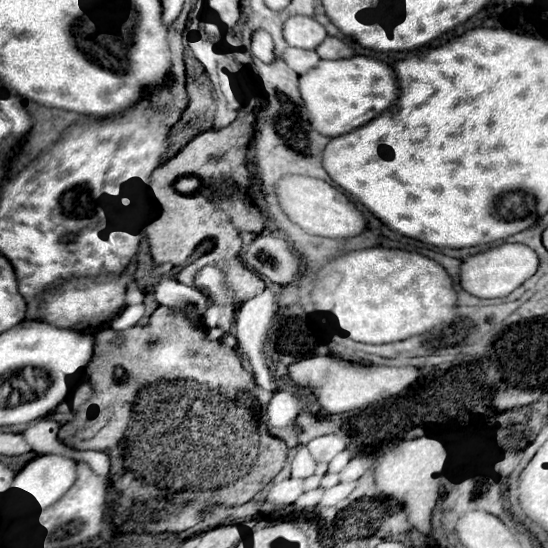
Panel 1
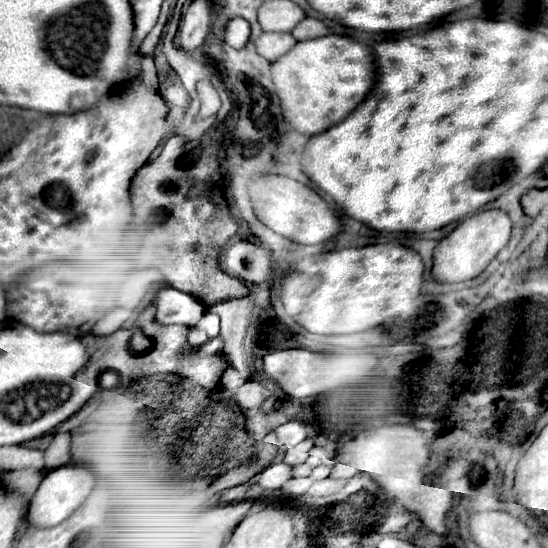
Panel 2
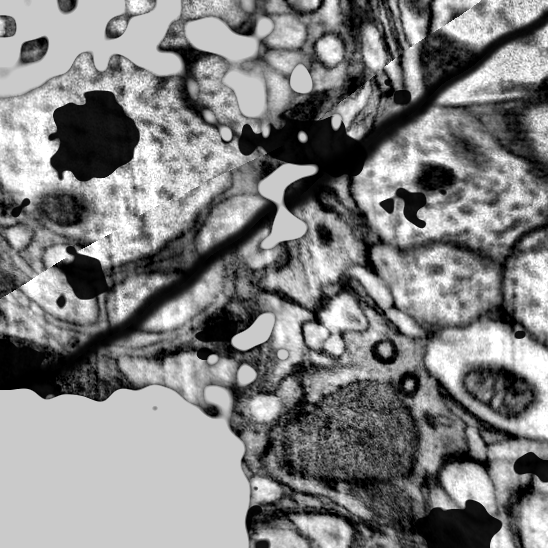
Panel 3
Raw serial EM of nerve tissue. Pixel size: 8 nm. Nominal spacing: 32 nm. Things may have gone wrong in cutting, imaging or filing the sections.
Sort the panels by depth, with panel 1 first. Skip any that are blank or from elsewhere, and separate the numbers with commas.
1, 2, 3

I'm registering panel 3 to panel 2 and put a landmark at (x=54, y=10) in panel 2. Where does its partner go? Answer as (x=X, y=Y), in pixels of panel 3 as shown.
(x=471, y=44)

